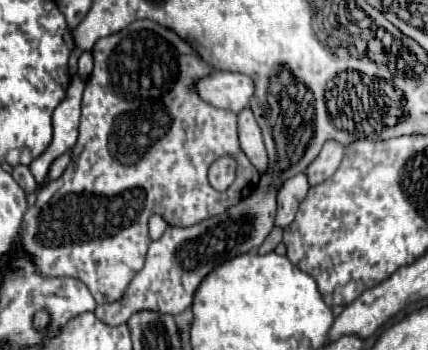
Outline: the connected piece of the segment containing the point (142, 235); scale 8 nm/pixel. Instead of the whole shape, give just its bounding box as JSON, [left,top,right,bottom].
[22,20,260,304]

